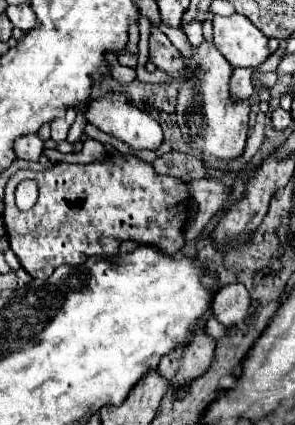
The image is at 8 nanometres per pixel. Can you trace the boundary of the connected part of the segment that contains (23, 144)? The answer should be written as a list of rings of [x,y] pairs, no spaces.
[[[34,133],[34,135],[24,135],[16,141],[16,157],[28,159],[28,161],[38,161],[44,149],[44,139]]]

